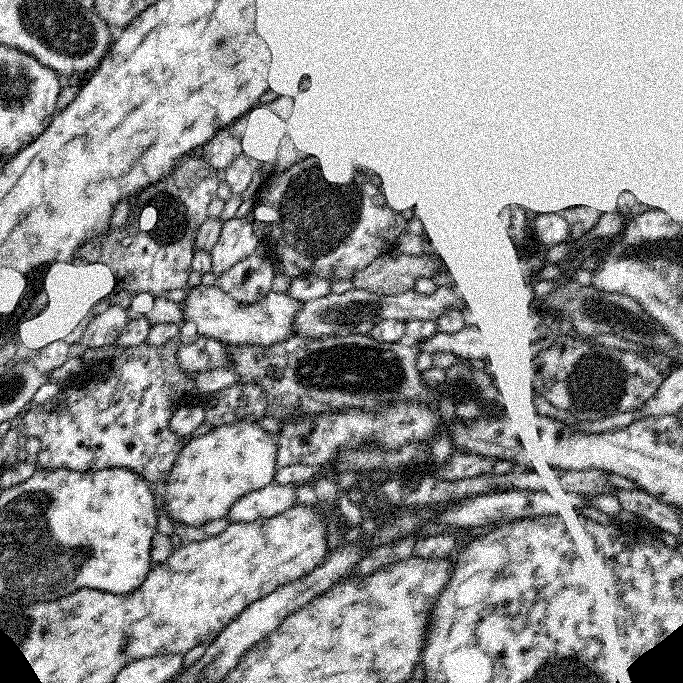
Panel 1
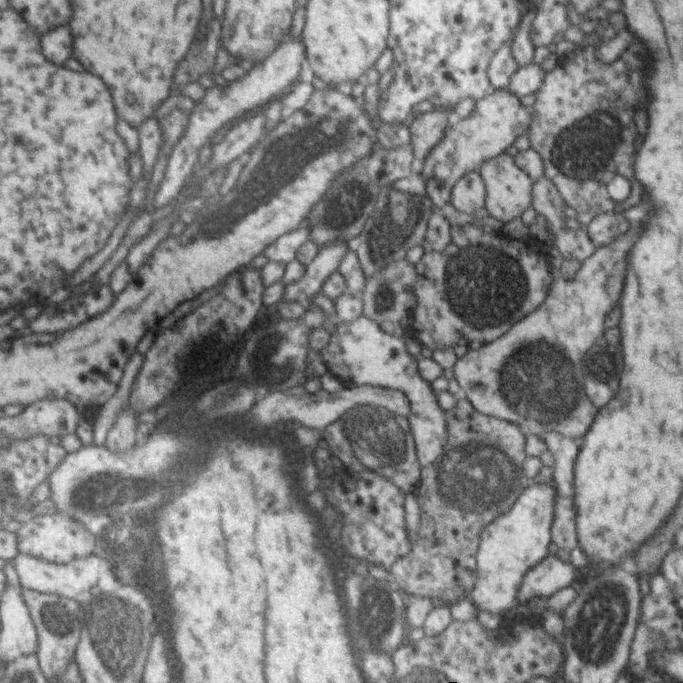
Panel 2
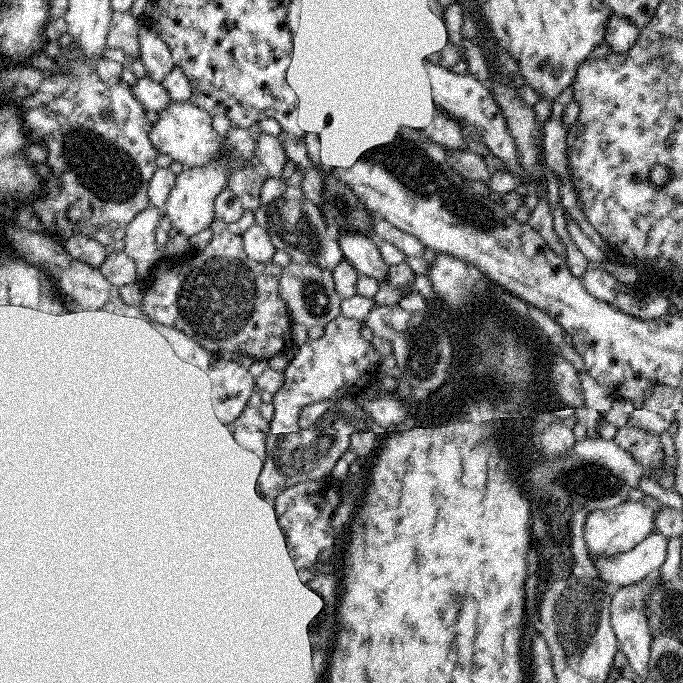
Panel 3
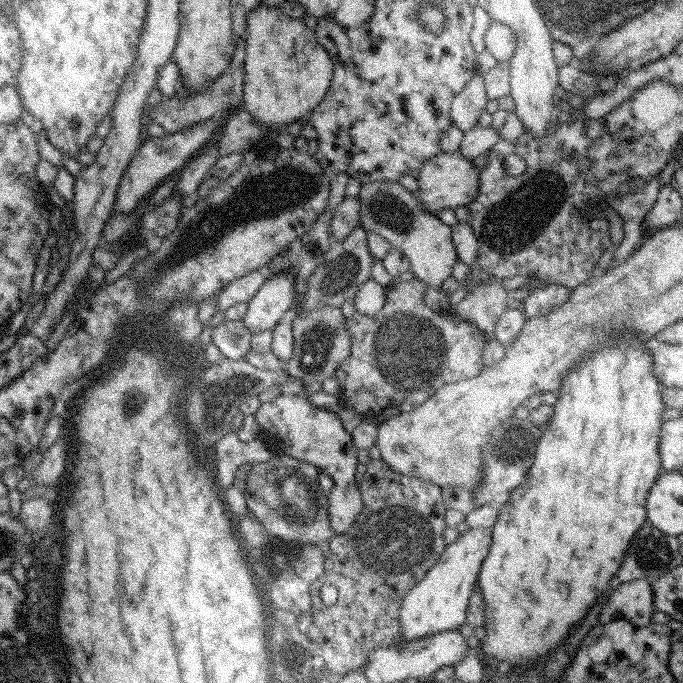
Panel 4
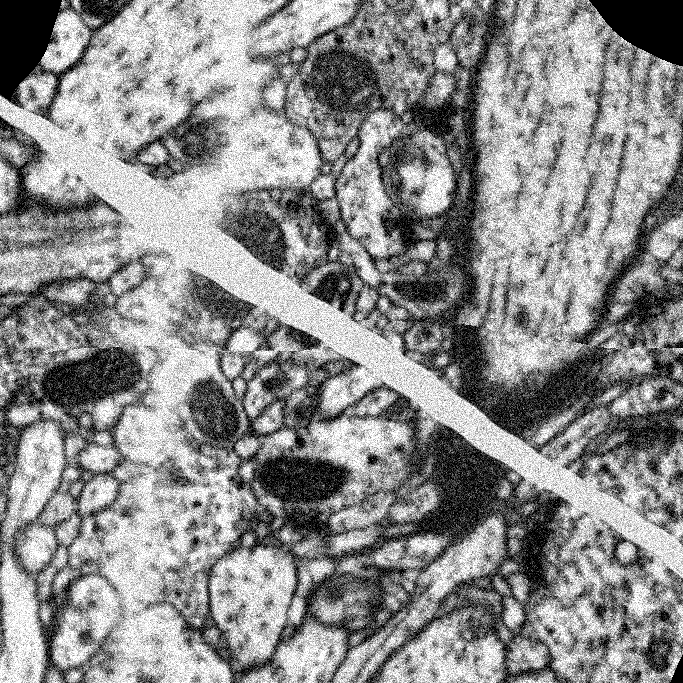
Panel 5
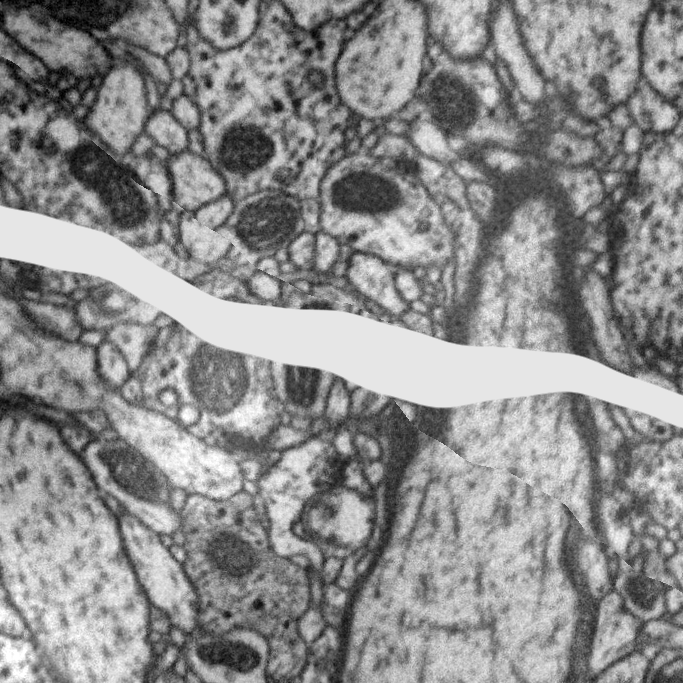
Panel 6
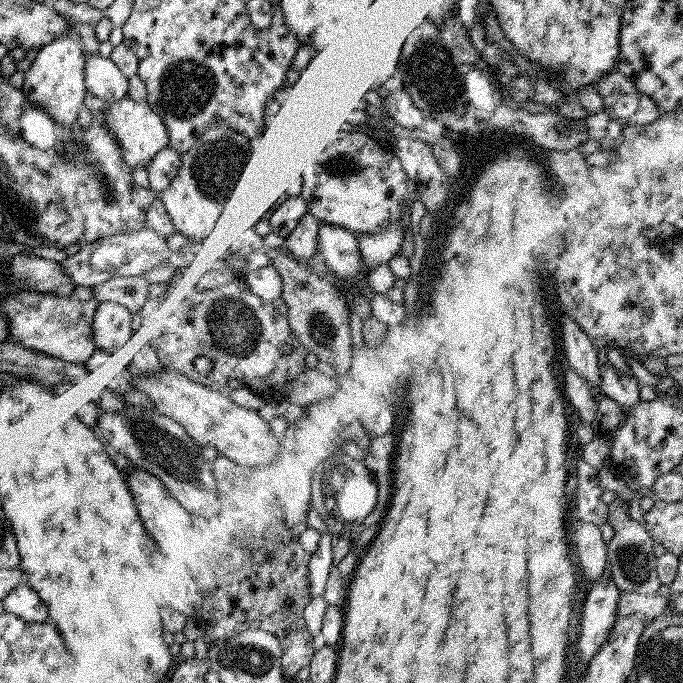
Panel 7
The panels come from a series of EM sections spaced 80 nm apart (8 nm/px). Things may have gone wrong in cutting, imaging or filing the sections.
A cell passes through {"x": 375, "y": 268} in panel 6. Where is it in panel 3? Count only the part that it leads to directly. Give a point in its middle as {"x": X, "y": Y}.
{"x": 359, "y": 251}

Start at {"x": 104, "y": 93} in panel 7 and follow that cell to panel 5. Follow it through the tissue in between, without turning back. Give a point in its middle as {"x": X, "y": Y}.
{"x": 94, "y": 458}

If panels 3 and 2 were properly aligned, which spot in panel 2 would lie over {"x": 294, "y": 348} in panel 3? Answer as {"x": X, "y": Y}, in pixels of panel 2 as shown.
{"x": 411, "y": 340}

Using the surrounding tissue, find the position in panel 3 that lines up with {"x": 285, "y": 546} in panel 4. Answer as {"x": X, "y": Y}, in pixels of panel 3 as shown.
{"x": 311, "y": 492}

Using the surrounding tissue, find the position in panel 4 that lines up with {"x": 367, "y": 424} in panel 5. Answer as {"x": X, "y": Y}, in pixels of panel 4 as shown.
{"x": 248, "y": 264}

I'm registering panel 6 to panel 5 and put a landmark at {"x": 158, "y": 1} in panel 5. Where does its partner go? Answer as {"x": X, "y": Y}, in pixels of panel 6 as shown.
{"x": 23, "y": 569}

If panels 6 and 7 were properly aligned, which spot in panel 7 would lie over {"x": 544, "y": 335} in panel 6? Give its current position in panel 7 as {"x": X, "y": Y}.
{"x": 505, "y": 329}

